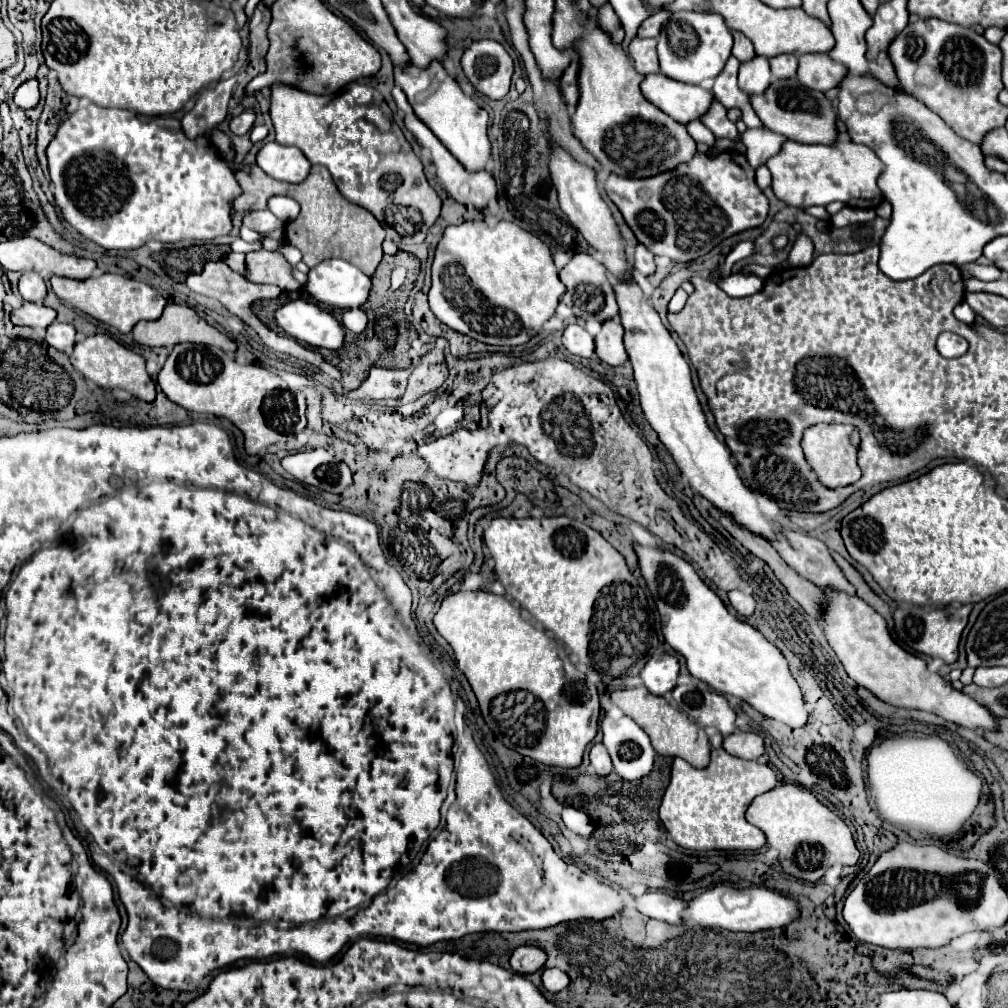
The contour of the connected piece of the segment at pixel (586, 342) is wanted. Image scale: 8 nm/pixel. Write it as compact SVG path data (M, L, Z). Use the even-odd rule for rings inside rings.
M568 326L562 342L564 342L566 350L576 356L590 358L594 354L594 338L582 326Z

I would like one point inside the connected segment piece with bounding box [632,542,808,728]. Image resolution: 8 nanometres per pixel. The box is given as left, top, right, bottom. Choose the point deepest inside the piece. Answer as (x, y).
(734, 658)

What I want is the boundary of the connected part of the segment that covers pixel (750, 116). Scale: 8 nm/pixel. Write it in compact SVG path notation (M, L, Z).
M730 56L728 64L724 66L724 70L714 78L714 86L712 92L714 97L726 108L740 108L742 110L742 122L748 128L760 128L760 118L756 116L756 112L752 110L749 99L740 92L738 88L738 70L740 62L736 60L736 56Z

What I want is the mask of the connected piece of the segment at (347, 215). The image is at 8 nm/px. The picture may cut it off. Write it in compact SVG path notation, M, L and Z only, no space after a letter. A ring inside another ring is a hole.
M240 164L236 170L236 178L240 186L244 188L244 194L234 200L236 210L252 212L256 210L256 196L290 196L300 204L300 216L286 224L286 240L292 246L298 246L302 250L304 262L314 268L320 264L320 260L328 260L332 256L344 258L352 264L356 264L364 274L372 276L376 266L382 260L382 240L386 236L386 230L378 220L366 212L366 208L360 208L352 202L348 202L332 182L332 176L328 168L324 166L312 166L308 180L300 184L284 184L274 178L270 178L266 172L262 172L256 164Z

